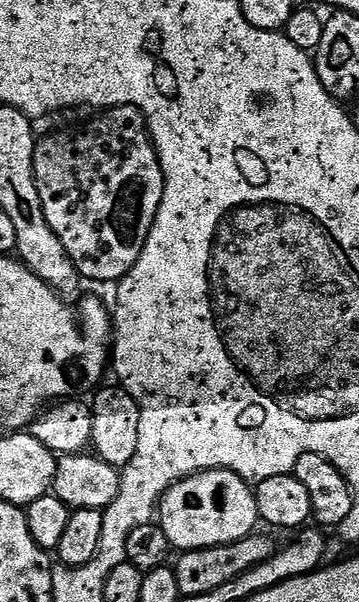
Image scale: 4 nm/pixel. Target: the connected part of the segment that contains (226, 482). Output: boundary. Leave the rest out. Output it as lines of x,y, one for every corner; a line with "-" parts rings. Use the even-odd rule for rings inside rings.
213,470
174,483
159,501
157,522
165,529
172,548
182,553
241,541
260,526
261,520
252,484
232,471

